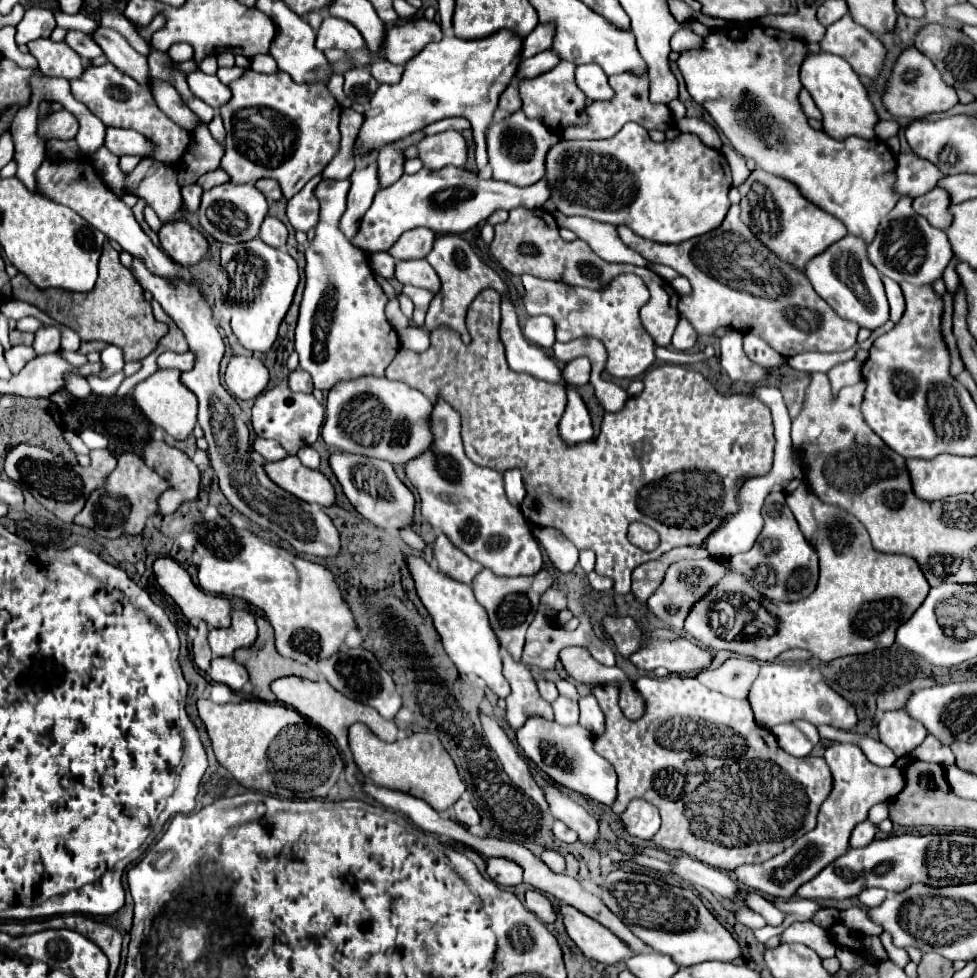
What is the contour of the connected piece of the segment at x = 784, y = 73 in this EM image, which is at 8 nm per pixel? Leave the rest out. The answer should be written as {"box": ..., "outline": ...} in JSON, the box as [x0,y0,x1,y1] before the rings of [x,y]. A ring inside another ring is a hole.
{"box":[678,25,900,243],"outline":[[[740,25],[708,35],[702,51],[686,51],[680,55],[678,67],[692,99],[712,115],[717,127],[722,129],[742,157],[754,159],[756,167],[794,183],[808,201],[840,219],[848,229],[848,235],[860,237],[864,243],[872,243],[882,217],[886,217],[900,199],[892,191],[896,167],[894,153],[882,139],[866,141],[860,137],[848,137],[844,141],[836,141],[824,131],[814,131],[808,125],[806,115],[796,103],[796,95],[802,87],[798,71],[804,55],[804,41],[796,39],[794,35],[782,33],[774,27]]]}

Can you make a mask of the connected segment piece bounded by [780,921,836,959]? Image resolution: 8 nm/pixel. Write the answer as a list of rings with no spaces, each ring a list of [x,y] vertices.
[[[792,923],[782,935],[780,943],[802,943],[818,953],[820,959],[834,957],[836,953],[836,943],[828,939],[828,931],[818,927],[816,923]]]

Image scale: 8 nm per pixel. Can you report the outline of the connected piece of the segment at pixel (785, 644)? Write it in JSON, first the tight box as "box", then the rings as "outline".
{"box":[686,483,930,661],"outline":[[[800,483],[794,493],[786,495],[786,503],[792,509],[806,541],[816,549],[820,559],[820,579],[814,593],[796,603],[774,603],[764,597],[752,597],[748,589],[742,589],[742,581],[746,579],[738,573],[730,573],[704,599],[700,599],[700,603],[696,603],[692,615],[686,619],[686,635],[710,651],[732,651],[758,661],[772,661],[786,649],[806,649],[820,661],[832,661],[846,655],[890,647],[894,643],[896,627],[910,619],[930,591],[918,563],[904,555],[880,555],[874,551],[864,525],[844,509],[820,503],[808,491],[806,483]]]}

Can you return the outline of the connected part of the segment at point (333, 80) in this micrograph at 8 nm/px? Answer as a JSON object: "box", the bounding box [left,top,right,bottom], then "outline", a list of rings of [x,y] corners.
{"box":[326,75,352,107],"outline":[[[332,75],[326,85],[328,85],[330,93],[334,95],[334,99],[336,99],[342,107],[350,107],[352,101],[346,99],[346,95],[344,95],[344,91],[342,91],[342,83],[344,83],[344,77],[342,77],[342,75]]]}

